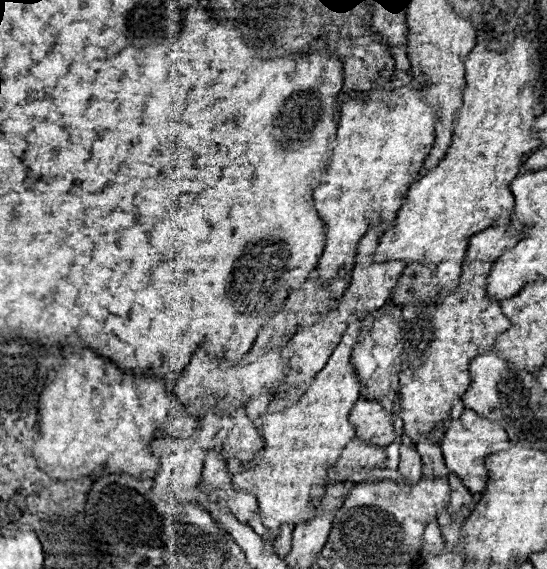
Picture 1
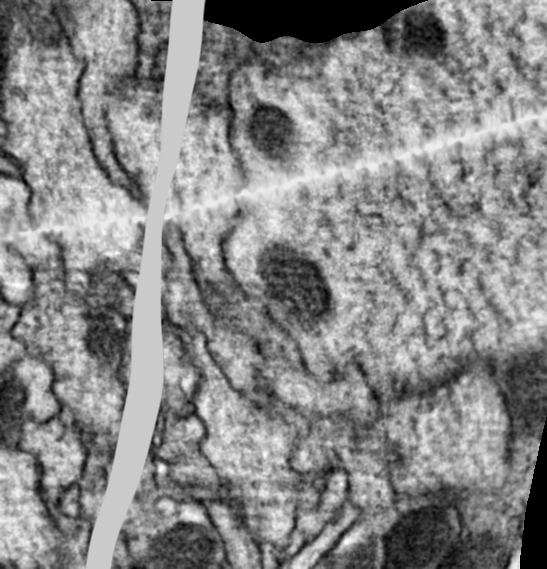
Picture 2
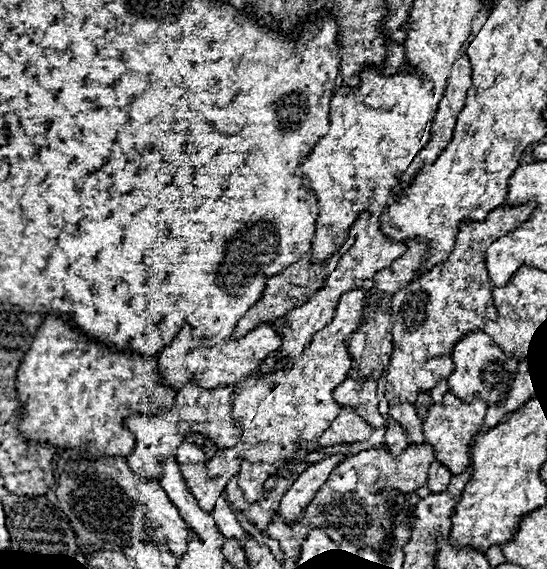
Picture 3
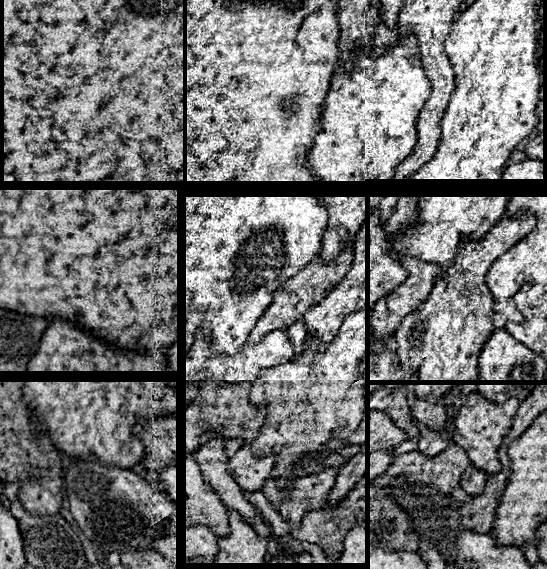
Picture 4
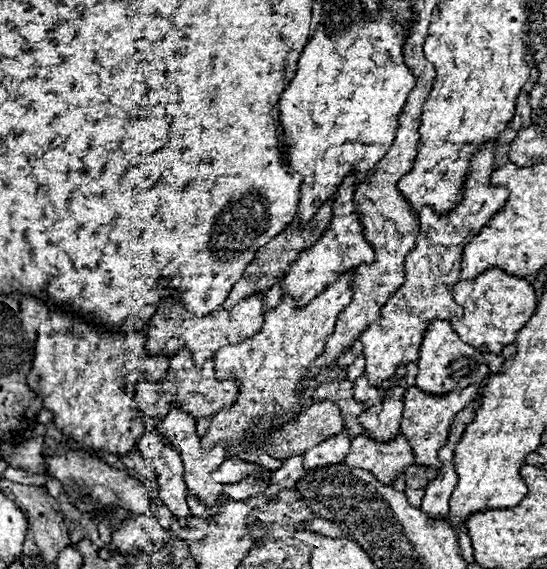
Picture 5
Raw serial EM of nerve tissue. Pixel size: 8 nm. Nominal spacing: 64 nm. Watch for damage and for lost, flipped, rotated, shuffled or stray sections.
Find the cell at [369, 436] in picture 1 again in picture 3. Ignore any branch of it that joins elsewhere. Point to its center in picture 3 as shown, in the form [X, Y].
[361, 395]

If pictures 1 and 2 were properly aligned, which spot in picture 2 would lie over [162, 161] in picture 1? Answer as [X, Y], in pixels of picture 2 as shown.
[396, 182]

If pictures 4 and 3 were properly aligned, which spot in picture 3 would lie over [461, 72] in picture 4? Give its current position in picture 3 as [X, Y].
[480, 67]

